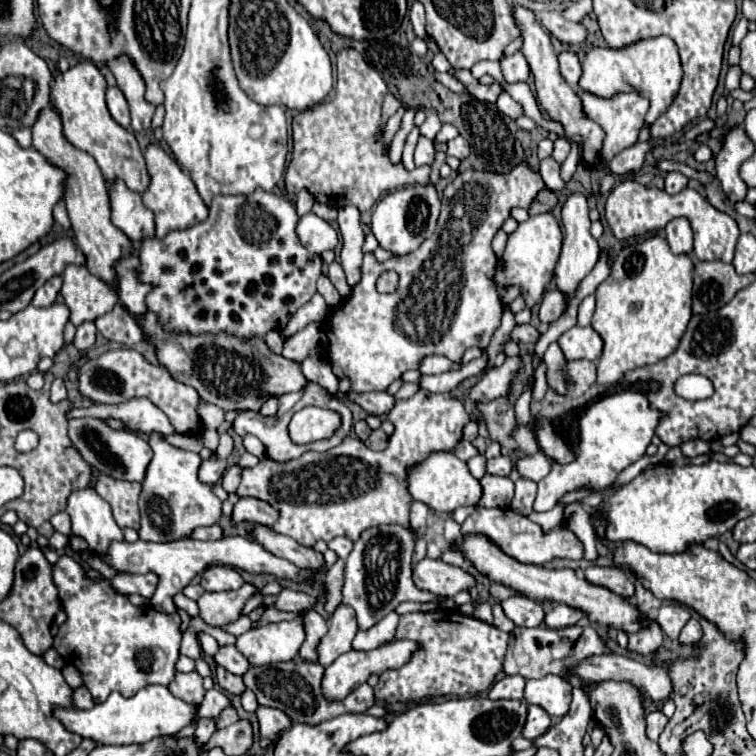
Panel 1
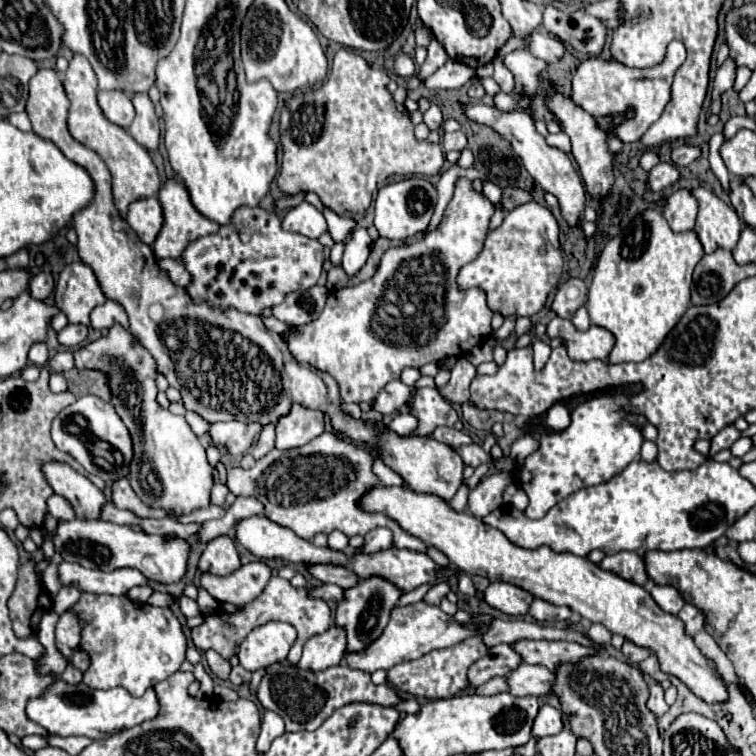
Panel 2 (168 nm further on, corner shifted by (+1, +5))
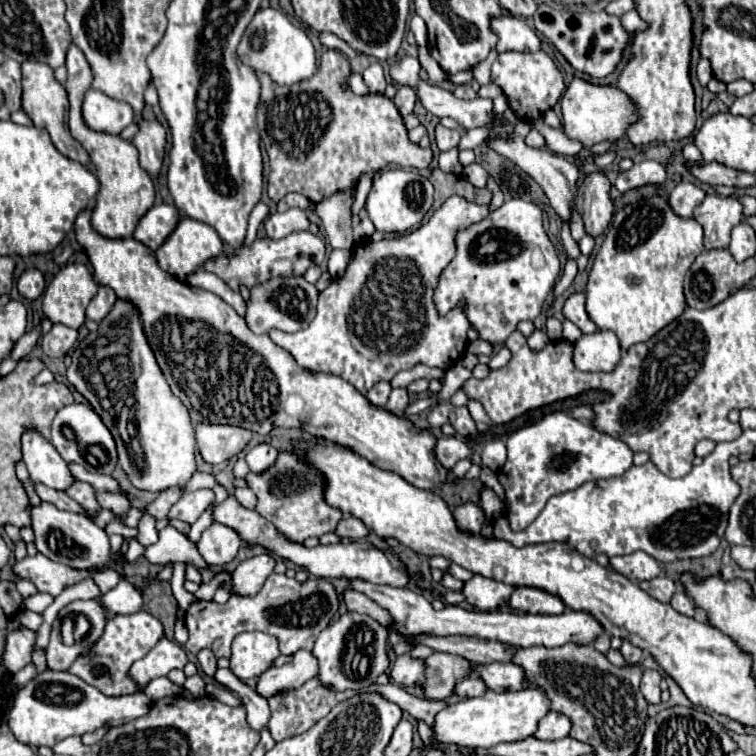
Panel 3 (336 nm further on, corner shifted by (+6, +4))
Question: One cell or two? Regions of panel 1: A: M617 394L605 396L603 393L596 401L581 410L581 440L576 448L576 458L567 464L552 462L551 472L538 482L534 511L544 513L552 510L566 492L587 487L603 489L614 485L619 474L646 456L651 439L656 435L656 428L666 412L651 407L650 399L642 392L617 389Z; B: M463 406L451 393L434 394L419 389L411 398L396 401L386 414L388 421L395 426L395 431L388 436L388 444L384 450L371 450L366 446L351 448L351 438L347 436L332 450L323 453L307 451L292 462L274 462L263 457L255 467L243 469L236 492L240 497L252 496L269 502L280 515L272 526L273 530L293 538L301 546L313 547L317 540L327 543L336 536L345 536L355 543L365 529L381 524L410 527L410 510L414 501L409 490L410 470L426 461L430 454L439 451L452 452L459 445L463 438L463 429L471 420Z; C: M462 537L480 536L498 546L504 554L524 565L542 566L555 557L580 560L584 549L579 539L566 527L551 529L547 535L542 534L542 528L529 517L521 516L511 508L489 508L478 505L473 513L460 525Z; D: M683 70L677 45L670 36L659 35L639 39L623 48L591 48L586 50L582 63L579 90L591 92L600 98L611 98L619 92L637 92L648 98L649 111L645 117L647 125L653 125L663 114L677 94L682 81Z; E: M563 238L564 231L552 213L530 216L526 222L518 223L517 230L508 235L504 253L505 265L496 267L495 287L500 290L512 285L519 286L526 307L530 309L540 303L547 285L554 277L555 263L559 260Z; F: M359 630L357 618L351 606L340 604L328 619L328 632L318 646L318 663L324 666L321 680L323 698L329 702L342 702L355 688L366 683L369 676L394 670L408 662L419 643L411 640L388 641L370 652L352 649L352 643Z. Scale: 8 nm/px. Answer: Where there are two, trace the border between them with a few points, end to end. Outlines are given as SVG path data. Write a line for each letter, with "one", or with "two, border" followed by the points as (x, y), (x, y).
A: one
B: one
C: one
D: one
E: one
F: two, border (351, 648), (349, 651), (341, 653), (324, 667)

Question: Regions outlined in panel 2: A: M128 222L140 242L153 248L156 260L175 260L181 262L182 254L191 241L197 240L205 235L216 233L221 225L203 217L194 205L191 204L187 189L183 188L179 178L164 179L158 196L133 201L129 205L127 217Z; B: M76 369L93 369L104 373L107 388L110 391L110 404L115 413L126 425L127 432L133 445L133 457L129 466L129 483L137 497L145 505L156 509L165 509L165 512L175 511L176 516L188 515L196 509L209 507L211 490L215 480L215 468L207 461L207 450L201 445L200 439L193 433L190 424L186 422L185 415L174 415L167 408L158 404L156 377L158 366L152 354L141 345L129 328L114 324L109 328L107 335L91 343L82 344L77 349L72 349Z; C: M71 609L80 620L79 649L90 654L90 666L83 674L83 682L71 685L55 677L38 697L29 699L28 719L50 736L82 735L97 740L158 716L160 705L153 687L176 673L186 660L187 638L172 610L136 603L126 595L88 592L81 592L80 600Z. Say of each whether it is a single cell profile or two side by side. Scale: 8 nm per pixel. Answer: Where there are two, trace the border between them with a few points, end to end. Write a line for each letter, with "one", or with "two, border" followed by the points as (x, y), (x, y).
A: two, border (157, 196), (162, 210), (163, 223), (155, 236), (152, 246)
B: one
C: two, border (82, 682), (93, 688), (123, 686), (134, 696), (139, 696), (148, 688), (152, 688)

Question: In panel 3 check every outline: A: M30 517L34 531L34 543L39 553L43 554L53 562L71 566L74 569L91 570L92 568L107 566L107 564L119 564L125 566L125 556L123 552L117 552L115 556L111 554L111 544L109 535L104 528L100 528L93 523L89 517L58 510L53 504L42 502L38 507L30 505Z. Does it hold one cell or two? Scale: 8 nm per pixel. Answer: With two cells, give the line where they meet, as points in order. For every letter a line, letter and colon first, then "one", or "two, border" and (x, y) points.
A: one

